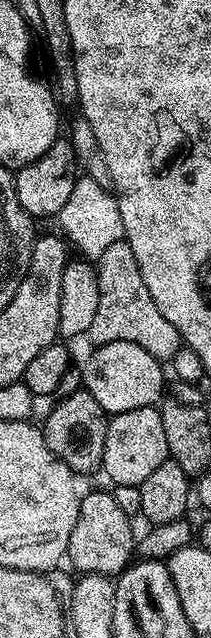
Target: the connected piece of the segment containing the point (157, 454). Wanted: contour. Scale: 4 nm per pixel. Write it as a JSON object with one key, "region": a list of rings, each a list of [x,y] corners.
{"region":[[[157,406],[131,408],[131,412],[119,412],[109,418],[100,469],[105,470],[113,486],[131,484],[141,487],[143,480],[147,480],[159,464],[167,461],[170,461],[167,435],[163,430],[163,416]]]}

